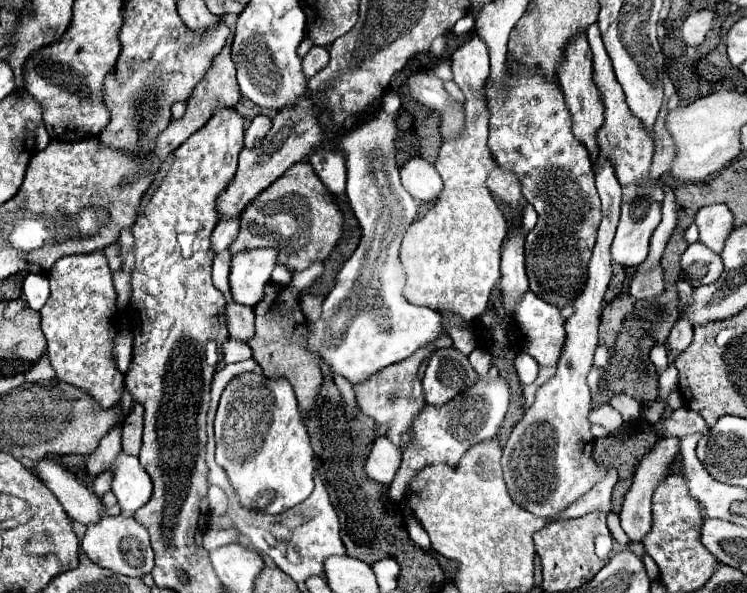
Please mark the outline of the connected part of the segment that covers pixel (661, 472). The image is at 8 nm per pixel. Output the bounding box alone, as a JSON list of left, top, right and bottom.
[619,437,679,541]

